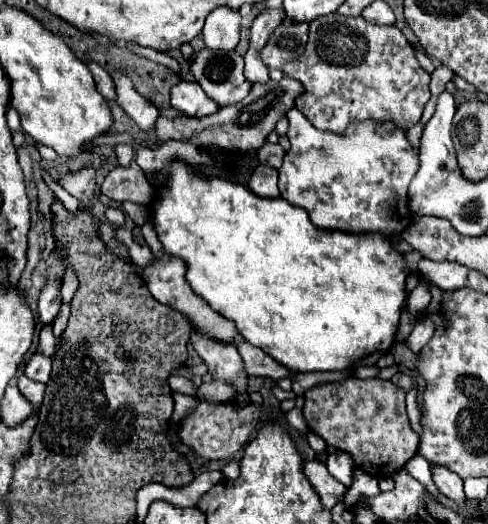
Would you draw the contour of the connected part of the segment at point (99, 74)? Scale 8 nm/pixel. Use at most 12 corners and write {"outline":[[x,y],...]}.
{"outline":[[86,63],[96,89],[106,99],[116,99],[114,81],[98,63]]}

